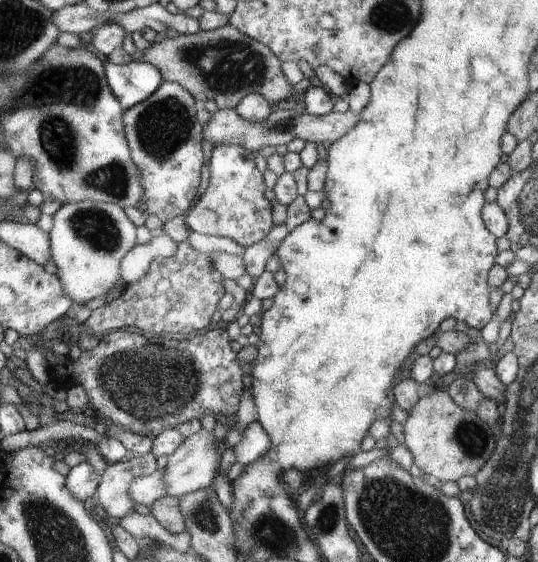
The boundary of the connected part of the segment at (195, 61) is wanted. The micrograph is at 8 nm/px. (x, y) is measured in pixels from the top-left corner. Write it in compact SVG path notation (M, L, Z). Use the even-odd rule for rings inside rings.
M231 24L214 29L214 31L201 30L196 34L176 34L172 39L166 38L160 43L151 43L150 47L138 52L136 57L130 56L121 46L105 58L105 62L112 64L128 64L132 61L147 62L154 65L161 72L163 81L178 83L194 95L196 102L212 100L216 102L218 108L235 109L240 101L252 92L263 96L274 106L280 102L280 99L284 99L284 95L288 97L292 93L290 83L286 81L286 77L280 71L281 60L262 42L247 37Z

